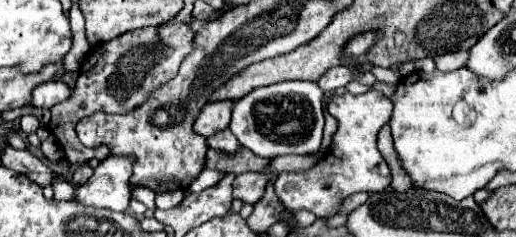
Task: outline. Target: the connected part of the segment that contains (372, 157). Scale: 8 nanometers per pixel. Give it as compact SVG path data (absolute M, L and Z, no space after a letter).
M378 90L366 94L334 96L328 112L338 120L330 152L326 152L312 168L300 172L280 172L276 180L276 194L288 210L310 210L316 218L330 218L338 214L344 198L356 192L382 192L390 184L390 170L376 148L378 130L390 120L392 100Z

